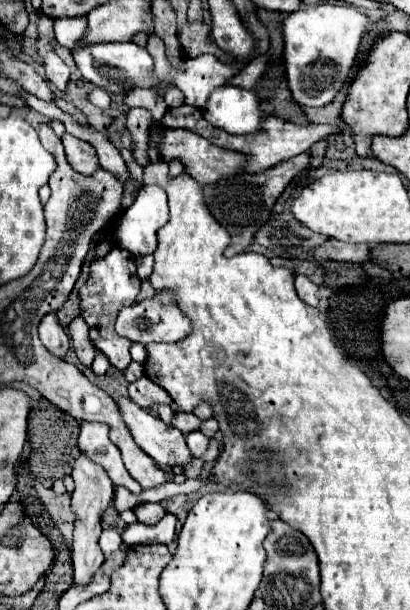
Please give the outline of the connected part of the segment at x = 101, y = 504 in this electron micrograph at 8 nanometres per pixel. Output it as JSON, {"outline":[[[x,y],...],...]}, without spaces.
{"outline":[[[81,454],[75,460],[71,476],[75,480],[75,490],[71,494],[71,510],[75,514],[75,532],[73,532],[73,546],[71,546],[73,582],[77,586],[87,586],[93,580],[95,572],[103,564],[103,554],[101,554],[101,548],[99,548],[97,540],[99,540],[99,534],[103,530],[101,528],[101,514],[107,510],[107,506],[113,500],[113,482],[107,476],[105,468],[99,466],[99,464],[95,464],[85,454]]]}

